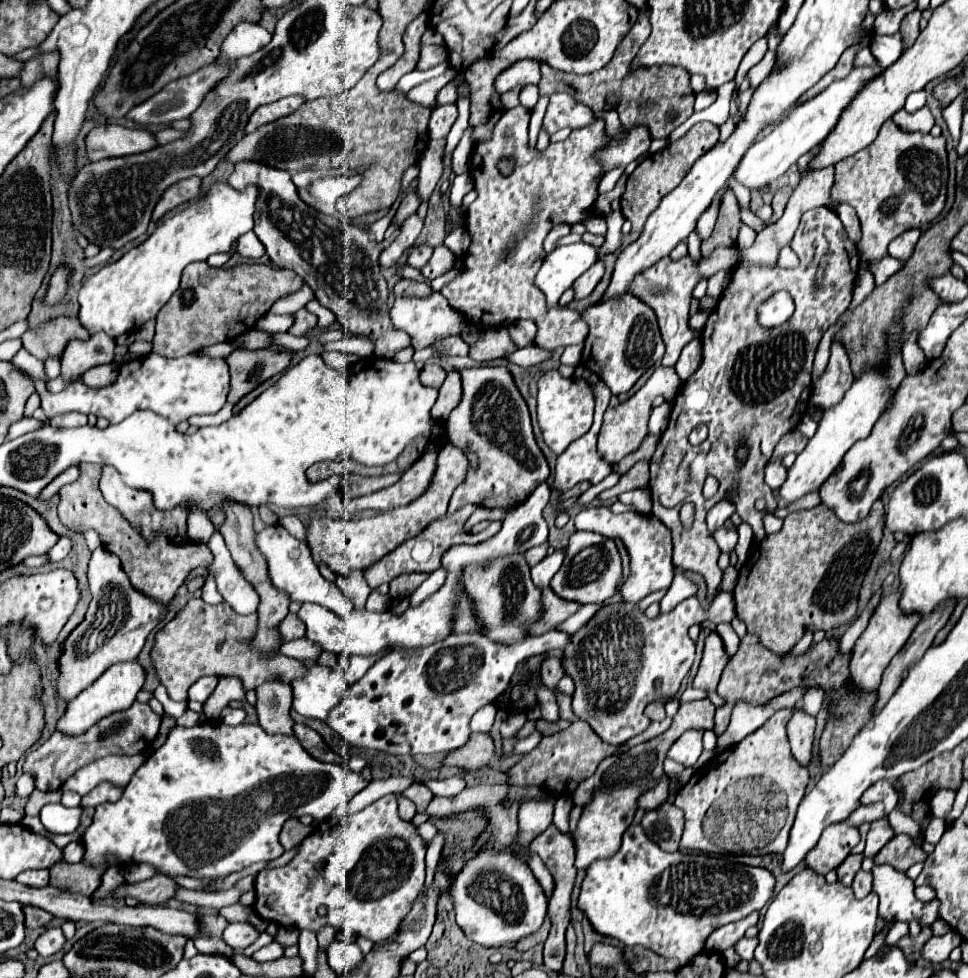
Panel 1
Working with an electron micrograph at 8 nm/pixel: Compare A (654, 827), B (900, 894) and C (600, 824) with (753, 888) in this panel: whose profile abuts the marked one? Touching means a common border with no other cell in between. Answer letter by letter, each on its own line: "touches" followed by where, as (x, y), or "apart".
A: touches (655, 842)
B: apart
C: touches (615, 852)

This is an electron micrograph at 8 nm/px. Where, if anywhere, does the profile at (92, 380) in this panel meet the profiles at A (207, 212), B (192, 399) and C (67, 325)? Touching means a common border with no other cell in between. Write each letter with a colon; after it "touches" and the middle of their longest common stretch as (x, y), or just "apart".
A: apart
B: touches (101, 386)
C: apart

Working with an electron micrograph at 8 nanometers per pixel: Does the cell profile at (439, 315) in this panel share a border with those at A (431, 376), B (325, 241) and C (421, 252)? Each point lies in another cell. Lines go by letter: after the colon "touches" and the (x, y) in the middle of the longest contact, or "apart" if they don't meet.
A: apart
B: touches (399, 329)
C: apart

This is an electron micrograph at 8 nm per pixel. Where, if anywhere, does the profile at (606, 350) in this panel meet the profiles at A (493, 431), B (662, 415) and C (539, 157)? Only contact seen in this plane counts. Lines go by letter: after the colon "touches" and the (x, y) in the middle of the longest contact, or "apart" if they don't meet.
A: apart
B: apart
C: touches (587, 327)

